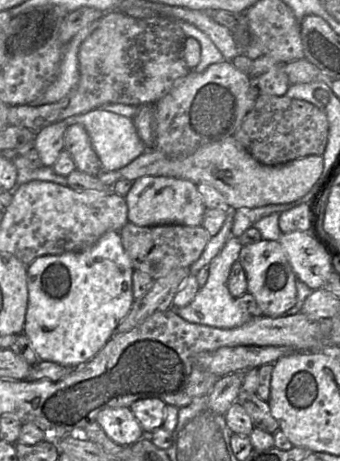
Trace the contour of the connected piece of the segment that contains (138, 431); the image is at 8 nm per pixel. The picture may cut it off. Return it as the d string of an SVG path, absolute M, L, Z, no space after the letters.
M128 407L101 410L95 421L116 444L132 445L144 436L144 431Z

